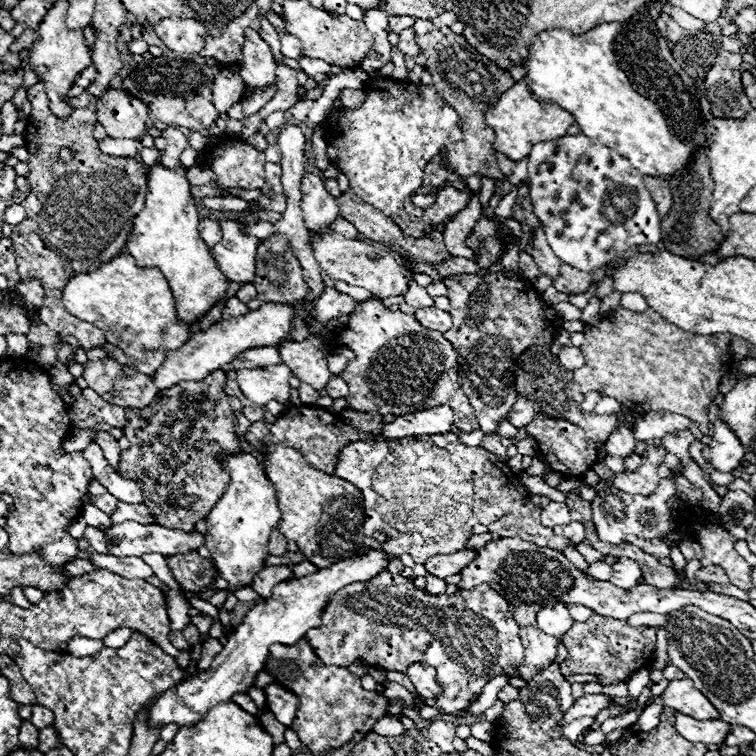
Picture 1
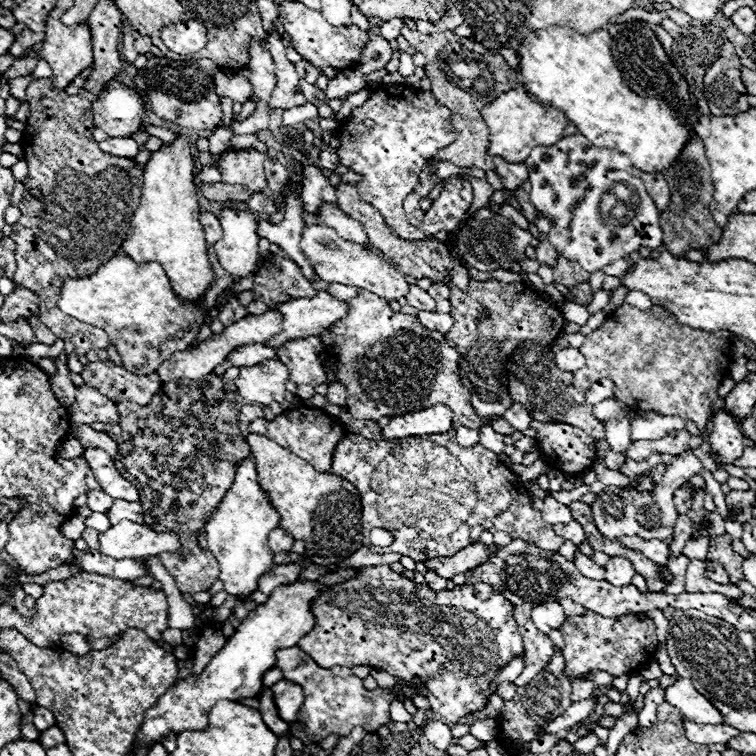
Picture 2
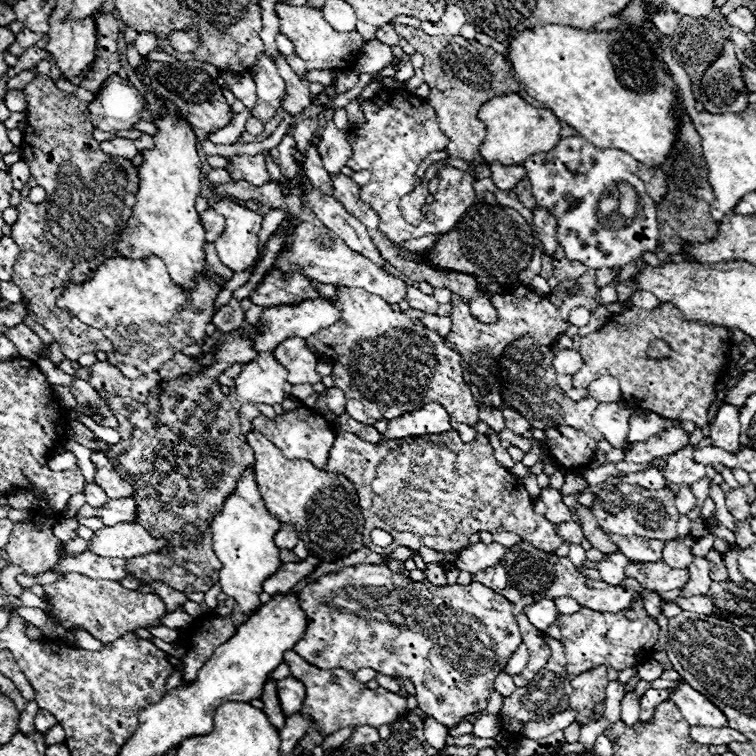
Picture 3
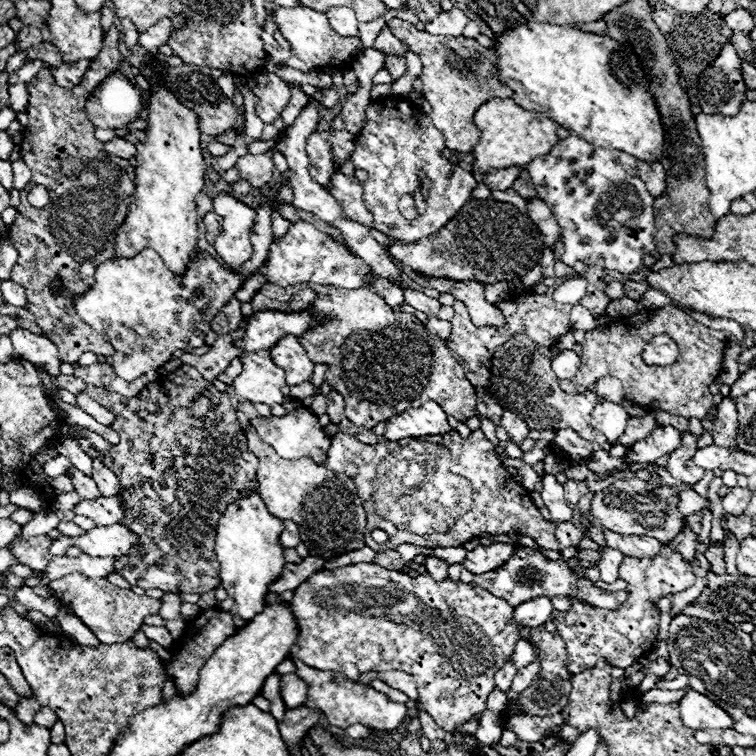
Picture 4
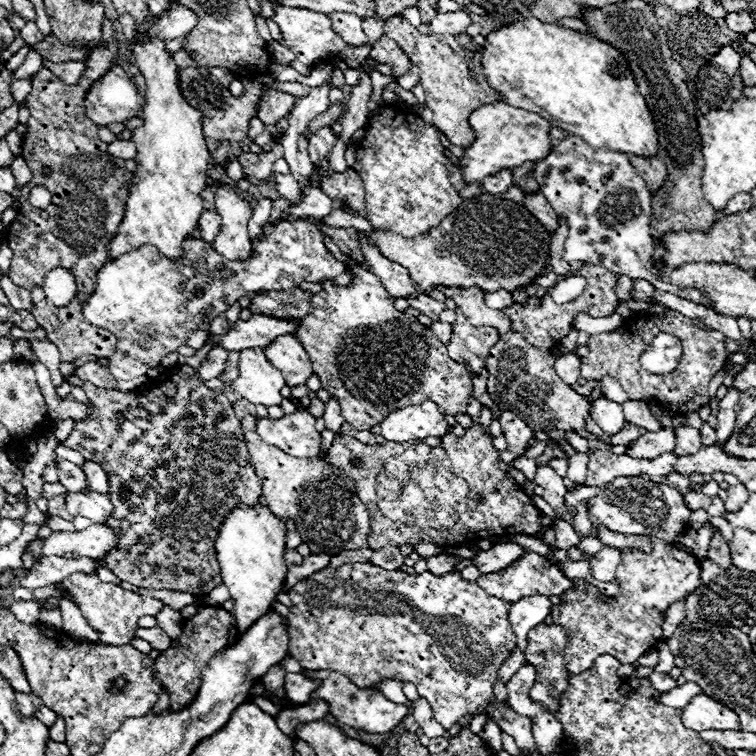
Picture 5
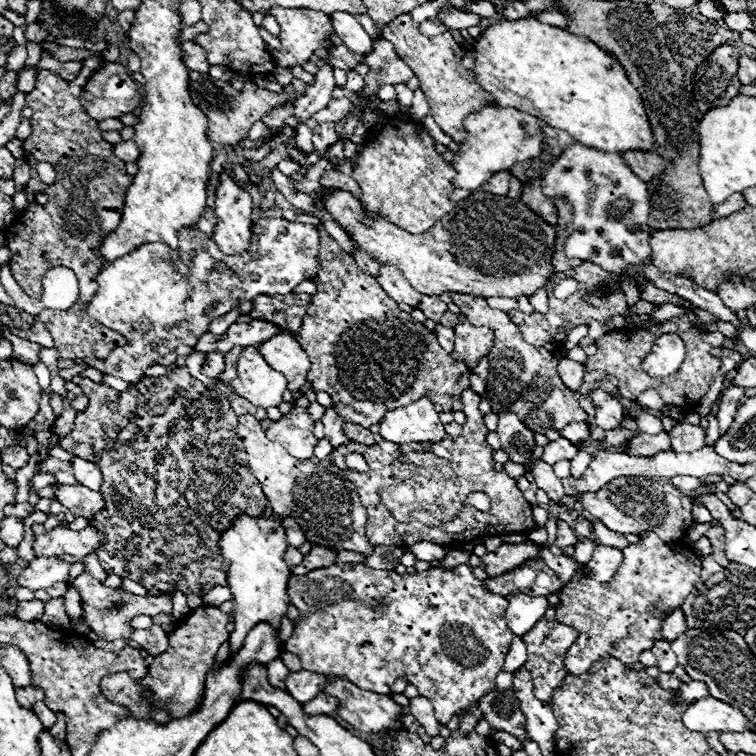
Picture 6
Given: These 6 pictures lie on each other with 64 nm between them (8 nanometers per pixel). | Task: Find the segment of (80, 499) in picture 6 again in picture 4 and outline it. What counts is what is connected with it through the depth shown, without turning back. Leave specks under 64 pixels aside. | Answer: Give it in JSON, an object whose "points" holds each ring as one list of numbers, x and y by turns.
{"points":[[100,498,100,500,82,500,74,508,76,514,92,518,98,526,112,526,124,518,124,502,120,498]]}

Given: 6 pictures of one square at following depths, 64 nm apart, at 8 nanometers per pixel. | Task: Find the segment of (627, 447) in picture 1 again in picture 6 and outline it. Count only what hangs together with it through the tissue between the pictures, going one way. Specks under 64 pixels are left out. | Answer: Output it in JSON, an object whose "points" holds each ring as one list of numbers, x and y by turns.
{"points":[[594,390,592,394,594,400,594,418,596,424,604,430,616,430,620,428,620,422,624,420,624,410,618,400,614,400,608,392,604,390]]}

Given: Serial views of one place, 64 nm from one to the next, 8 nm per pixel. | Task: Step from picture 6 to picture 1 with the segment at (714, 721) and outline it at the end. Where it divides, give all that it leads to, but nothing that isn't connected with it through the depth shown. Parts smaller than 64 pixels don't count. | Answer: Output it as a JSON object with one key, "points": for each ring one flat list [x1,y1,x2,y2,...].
{"points":[[690,678,668,682,668,688,664,690,662,700,664,700,664,706,674,708,696,720,716,720,718,718,718,710,708,702,708,698,700,690,694,688]]}

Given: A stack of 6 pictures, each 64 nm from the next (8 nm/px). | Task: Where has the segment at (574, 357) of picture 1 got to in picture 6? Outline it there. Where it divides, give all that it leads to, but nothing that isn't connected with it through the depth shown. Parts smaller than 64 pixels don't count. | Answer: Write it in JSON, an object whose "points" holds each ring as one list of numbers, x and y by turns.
{"points":[[562,358,558,362,558,374,564,380,564,384,568,384,568,388,572,388,572,392,578,392,578,388,582,386,582,378,584,378,584,366,576,360]]}

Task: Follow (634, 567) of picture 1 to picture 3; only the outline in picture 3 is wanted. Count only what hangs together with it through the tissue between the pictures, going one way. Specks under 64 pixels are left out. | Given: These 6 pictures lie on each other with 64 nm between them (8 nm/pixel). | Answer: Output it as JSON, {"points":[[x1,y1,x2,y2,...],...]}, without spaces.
{"points":[[614,552,612,556,606,556,600,564,596,564,596,570,600,570,602,580,612,584,612,586,620,586,622,580,626,580,626,570,628,566,628,558,620,552]]}

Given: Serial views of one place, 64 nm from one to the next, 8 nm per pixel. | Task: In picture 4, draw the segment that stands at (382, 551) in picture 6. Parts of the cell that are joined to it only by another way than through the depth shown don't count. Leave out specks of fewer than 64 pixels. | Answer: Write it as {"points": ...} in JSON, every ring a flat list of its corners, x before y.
{"points":[[384,550,384,552,378,552,374,562,380,564,380,566,384,566,384,568,388,568,388,570,402,570,402,568,406,566,406,562,400,560,400,556,398,556,396,550]]}

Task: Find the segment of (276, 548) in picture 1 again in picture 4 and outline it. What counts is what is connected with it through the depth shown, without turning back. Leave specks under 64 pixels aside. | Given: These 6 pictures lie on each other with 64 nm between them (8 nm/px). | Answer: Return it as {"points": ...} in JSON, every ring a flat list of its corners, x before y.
{"points":[[288,520,284,522,284,532,280,534,280,546,282,548,296,548,300,544,300,534,298,534,298,526]]}

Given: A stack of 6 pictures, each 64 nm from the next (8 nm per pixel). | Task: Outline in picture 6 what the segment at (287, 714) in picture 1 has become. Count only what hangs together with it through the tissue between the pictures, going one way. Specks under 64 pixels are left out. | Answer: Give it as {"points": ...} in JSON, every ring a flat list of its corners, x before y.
{"points":[[300,670,300,672,290,672,286,678,288,694,300,704,318,696,324,690,324,686,326,686,326,678,318,672]]}

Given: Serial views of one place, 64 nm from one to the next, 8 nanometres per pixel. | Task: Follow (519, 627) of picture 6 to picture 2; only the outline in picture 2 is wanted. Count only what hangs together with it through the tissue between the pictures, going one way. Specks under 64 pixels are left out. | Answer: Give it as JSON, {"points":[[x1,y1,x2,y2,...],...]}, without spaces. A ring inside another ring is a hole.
{"points":[[558,602,540,604,540,608,532,610,532,620,540,631,547,634,552,629,560,629,562,622,566,620,566,614],[518,656,518,658,514,658,492,682,490,682,490,692,488,692,488,696,492,696,492,694,496,694,496,688,500,686,500,684,504,684,504,682,514,682,518,676,520,676,520,672,522,672,522,668,524,668,524,660,522,660,524,656]]}

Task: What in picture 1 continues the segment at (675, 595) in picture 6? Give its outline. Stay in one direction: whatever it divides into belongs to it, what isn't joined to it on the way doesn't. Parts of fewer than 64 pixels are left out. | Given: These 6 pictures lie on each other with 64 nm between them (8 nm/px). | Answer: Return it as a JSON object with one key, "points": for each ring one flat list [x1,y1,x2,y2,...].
{"points":[[594,614,588,622,576,622,562,636,562,644,568,650,568,658,560,664,564,676,570,674,594,674,600,686,626,682,634,672,652,662,656,630,654,628,632,628,624,620,610,620,606,616]]}

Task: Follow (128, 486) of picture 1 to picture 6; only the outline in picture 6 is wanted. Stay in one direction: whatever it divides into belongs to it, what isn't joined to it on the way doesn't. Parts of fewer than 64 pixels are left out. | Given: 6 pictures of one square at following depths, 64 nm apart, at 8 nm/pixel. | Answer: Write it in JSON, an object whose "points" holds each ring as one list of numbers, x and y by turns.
{"points":[[74,458,72,460,72,468,76,472,76,480,80,484,84,484,86,488,92,488,92,490,100,490,102,486,102,472,96,464,88,462,88,460,82,460,82,458]]}

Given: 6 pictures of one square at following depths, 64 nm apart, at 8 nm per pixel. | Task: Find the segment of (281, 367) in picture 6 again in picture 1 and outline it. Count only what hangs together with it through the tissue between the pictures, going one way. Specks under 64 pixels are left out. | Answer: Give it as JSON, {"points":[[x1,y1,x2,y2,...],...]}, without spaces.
{"points":[[310,336,302,342,284,342,280,346,282,362,292,368,292,374,304,384,310,384,314,390,324,390,330,380,328,370,328,352,322,348,322,342,316,336]]}

